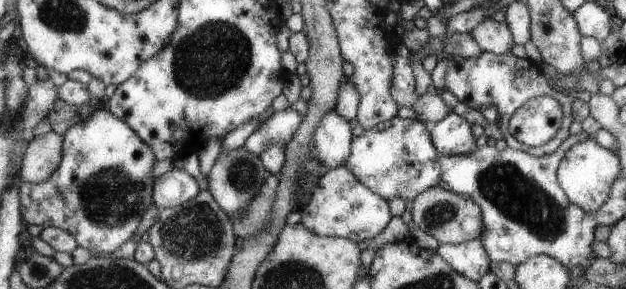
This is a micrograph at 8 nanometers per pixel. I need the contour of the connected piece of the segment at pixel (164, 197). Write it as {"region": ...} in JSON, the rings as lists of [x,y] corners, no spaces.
{"region":[[[172,168],[153,182],[152,203],[160,211],[181,205],[200,193],[197,182],[188,173]]]}

